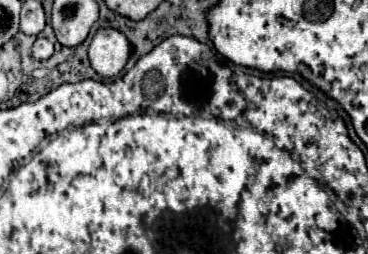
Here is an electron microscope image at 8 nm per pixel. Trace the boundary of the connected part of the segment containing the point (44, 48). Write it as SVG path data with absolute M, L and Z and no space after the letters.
M38 35L38 39L32 45L32 57L38 61L44 61L44 59L52 57L52 53L54 53L54 45L46 37Z

